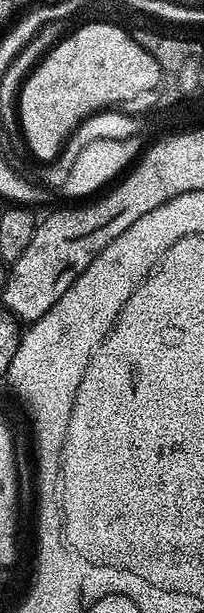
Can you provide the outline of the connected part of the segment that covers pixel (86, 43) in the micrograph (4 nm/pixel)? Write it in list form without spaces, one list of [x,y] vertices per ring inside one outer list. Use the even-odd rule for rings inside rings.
[[[88,21],[86,25],[80,30],[72,29],[66,38],[44,54],[18,93],[17,115],[21,135],[30,157],[35,160],[40,158],[38,161],[43,164],[59,157],[68,138],[86,118],[99,111],[122,107],[122,102],[135,102],[150,90],[150,94],[158,91],[163,84],[163,73],[157,60],[153,60],[153,56],[149,56],[149,52],[137,44],[133,33],[109,21]]]

